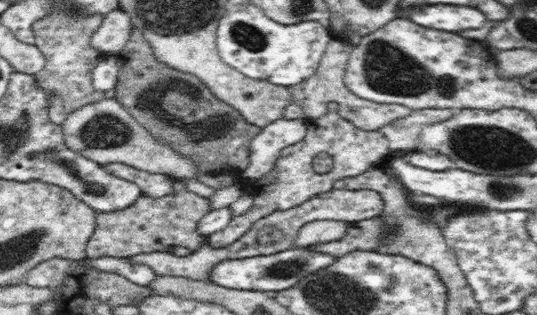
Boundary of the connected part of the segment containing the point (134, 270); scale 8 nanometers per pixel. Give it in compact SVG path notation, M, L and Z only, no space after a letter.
M85 258L83 264L93 266L97 270L103 270L103 272L113 272L113 274L125 276L127 280L131 280L143 288L149 288L149 284L157 278L157 274L149 266L133 266L123 258L119 258L119 260L117 258L99 258L99 260Z

